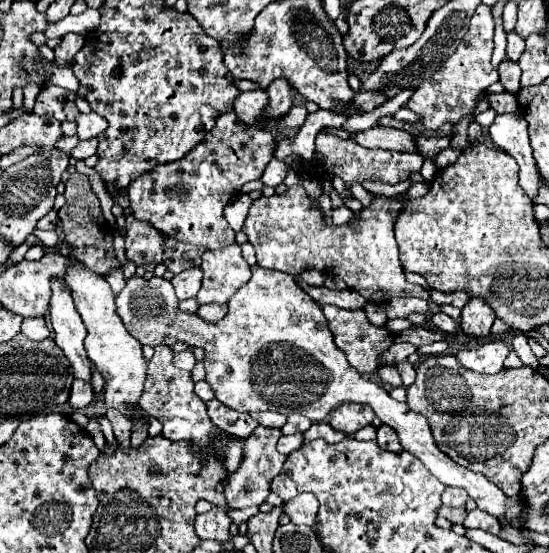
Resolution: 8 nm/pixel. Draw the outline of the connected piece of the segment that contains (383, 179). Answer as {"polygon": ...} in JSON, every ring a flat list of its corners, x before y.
{"polygon":[[320,131,316,135,316,153,324,155,324,159,316,165,316,177,324,181,332,181,332,173,338,175,344,181,346,195,350,197,350,183,362,183,366,179,370,181,380,181,380,183,400,183,410,179,412,173,420,173,424,157,420,153,394,153,394,151,384,151,384,149,364,149,352,139,340,139,336,135]]}

